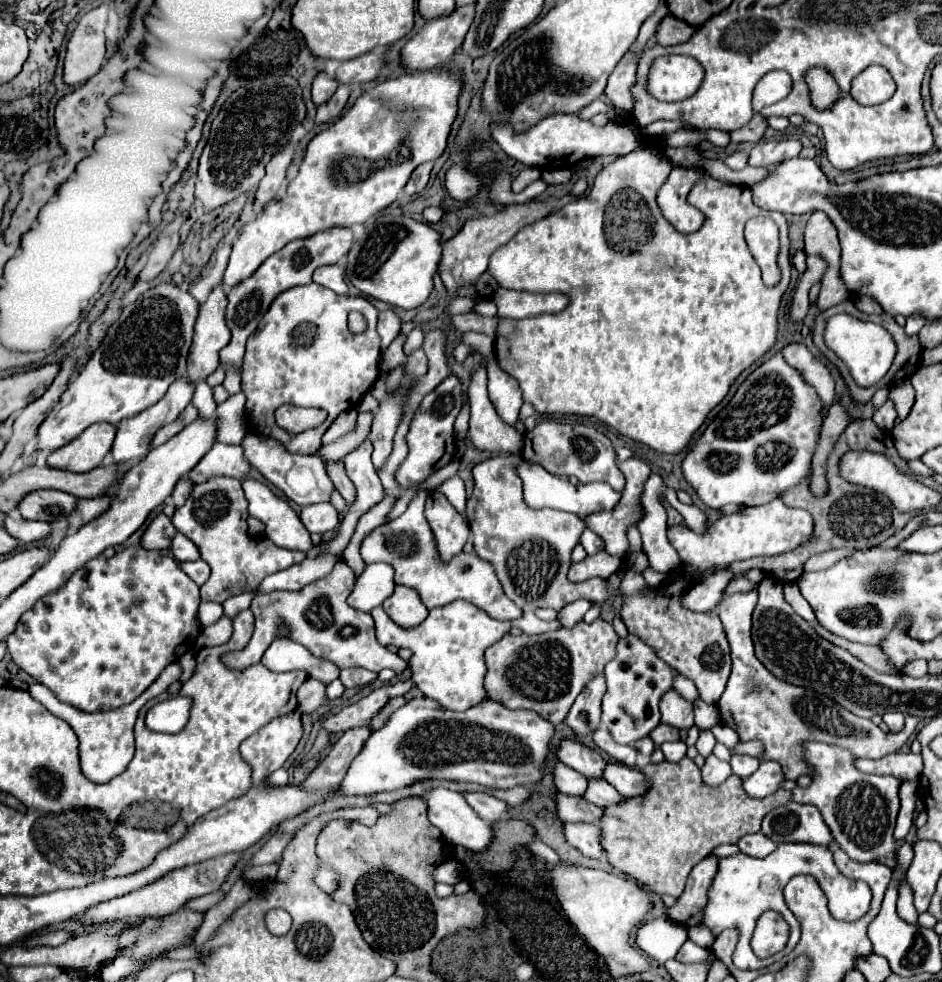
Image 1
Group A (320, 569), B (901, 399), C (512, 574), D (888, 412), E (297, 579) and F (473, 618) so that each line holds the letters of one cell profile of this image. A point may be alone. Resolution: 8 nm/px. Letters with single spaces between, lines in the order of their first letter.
A E
B
C
D
F

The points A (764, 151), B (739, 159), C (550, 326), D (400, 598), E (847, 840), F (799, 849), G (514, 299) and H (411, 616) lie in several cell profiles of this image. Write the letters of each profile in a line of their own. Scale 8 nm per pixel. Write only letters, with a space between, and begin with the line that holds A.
A
B
C
D H
E
F
G

